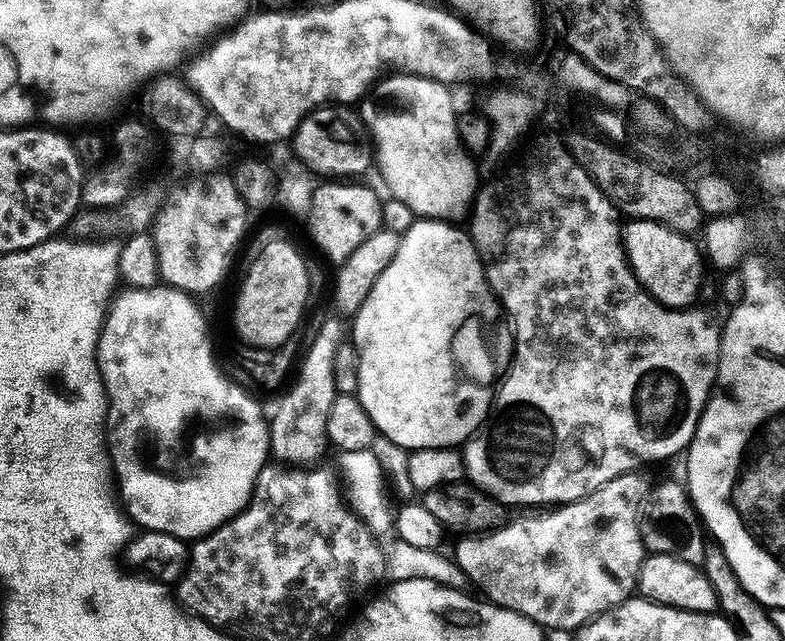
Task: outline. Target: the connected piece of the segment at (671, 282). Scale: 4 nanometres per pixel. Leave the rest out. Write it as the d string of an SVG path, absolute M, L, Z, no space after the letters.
M635 218L627 221L628 225L622 228L622 245L628 260L628 267L636 275L637 282L644 291L649 292L655 300L665 308L686 308L693 303L692 300L700 292L700 275L704 268L700 265L700 252L696 244L685 233L676 232L667 228L656 220L638 220Z

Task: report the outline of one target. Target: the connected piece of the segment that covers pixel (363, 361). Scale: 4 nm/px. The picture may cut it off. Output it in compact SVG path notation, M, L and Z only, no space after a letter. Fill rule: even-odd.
M416 218L411 222L408 229L403 229L394 258L390 258L386 270L378 274L374 286L370 286L370 294L366 294L351 321L352 344L356 347L354 395L379 435L380 432L384 436L391 434L393 420L405 448L456 448L463 445L464 438L472 432L471 426L464 424L460 417L466 406L456 404L456 392L475 388L468 384L468 368L472 368L472 372L476 372L480 364L494 368L494 356L484 356L488 348L476 348L480 336L490 336L490 332L480 332L480 316L476 316L476 312L480 312L484 304L480 304L476 296L493 296L492 289L488 287L484 265L472 245L472 237L465 229L463 232L447 220ZM452 340L468 340L468 344L460 344L460 352L456 352Z

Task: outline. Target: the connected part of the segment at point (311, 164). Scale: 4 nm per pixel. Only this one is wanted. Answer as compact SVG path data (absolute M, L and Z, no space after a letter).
M317 106L300 121L294 135L291 137L290 144L296 147L294 156L297 161L303 164L308 172L317 172L320 178L360 178L364 171L374 164L374 148L370 143L370 136L362 127L359 115L343 112L340 108L333 106Z

